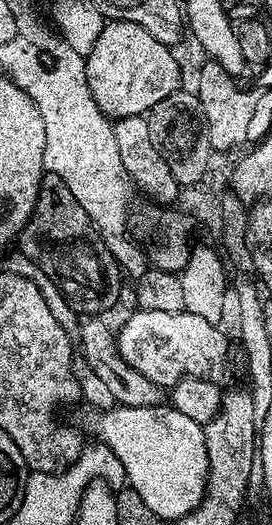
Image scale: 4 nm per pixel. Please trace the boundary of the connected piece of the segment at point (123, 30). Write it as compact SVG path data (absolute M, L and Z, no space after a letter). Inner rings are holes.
M107 20L93 50L86 53L87 81L93 102L108 118L120 120L150 112L161 98L180 91L179 64L168 45L157 42L145 26L128 20Z

